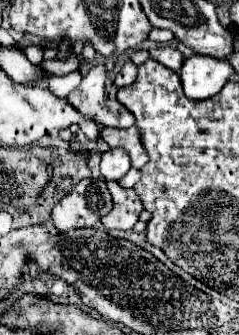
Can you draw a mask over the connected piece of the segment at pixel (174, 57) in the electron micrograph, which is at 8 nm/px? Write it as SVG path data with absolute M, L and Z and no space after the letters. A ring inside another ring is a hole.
M171 46L151 48L151 50L149 50L149 56L151 56L153 60L157 60L159 64L175 70L175 72L179 72L179 68L181 68L181 64L183 64L183 54L181 54L179 50L175 50L175 48L171 48Z

